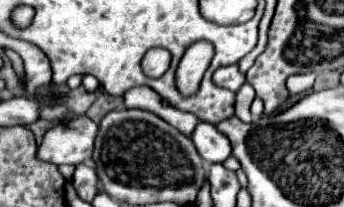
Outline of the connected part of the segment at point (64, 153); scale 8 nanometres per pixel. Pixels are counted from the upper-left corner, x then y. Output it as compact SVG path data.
M88 116L58 122L46 132L38 148L38 158L56 166L82 164L86 158L92 156L96 132L98 126Z

